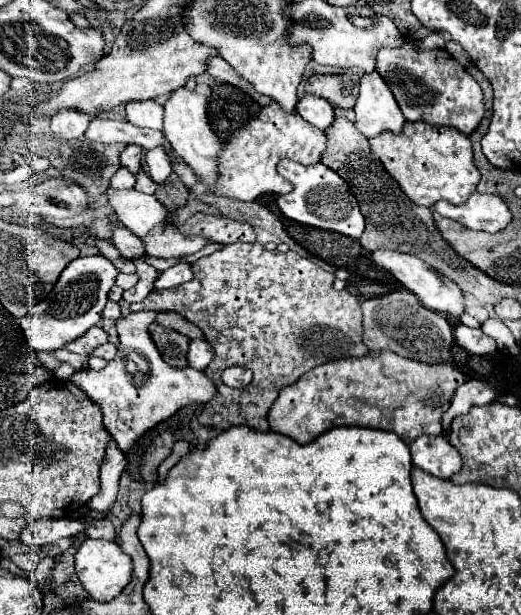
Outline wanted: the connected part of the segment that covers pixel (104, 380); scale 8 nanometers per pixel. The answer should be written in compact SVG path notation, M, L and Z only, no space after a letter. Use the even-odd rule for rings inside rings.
M140 311L118 319L116 331L120 343L116 357L108 361L102 371L82 369L70 377L70 381L102 409L104 427L122 451L128 451L144 431L168 419L180 407L188 403L206 403L216 393L216 387L212 387L212 381L204 375L204 371L194 371L190 367L174 369L166 365L148 329L156 321L156 315L156 311Z

